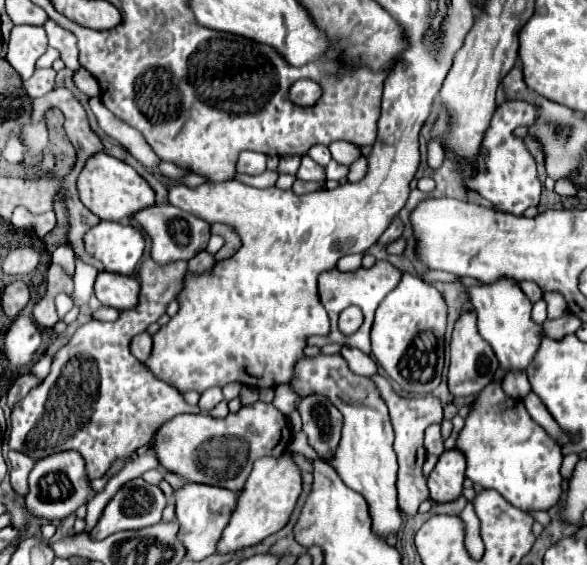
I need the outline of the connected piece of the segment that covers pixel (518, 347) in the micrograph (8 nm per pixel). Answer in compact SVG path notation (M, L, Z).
M498 277L494 283L466 287L466 295L478 317L478 333L482 335L484 341L490 343L500 365L506 371L510 369L524 371L532 361L532 355L536 355L536 347L540 347L542 335L540 335L540 325L536 325L530 319L532 303L522 293L518 281L510 277Z

